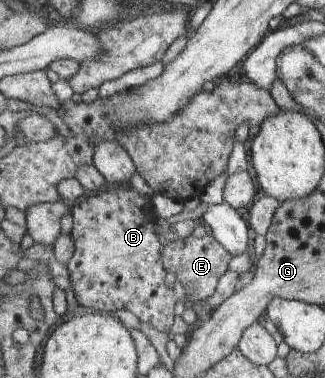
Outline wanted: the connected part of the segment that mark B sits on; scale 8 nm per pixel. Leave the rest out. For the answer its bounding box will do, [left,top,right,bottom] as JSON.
[67,183,178,334]

